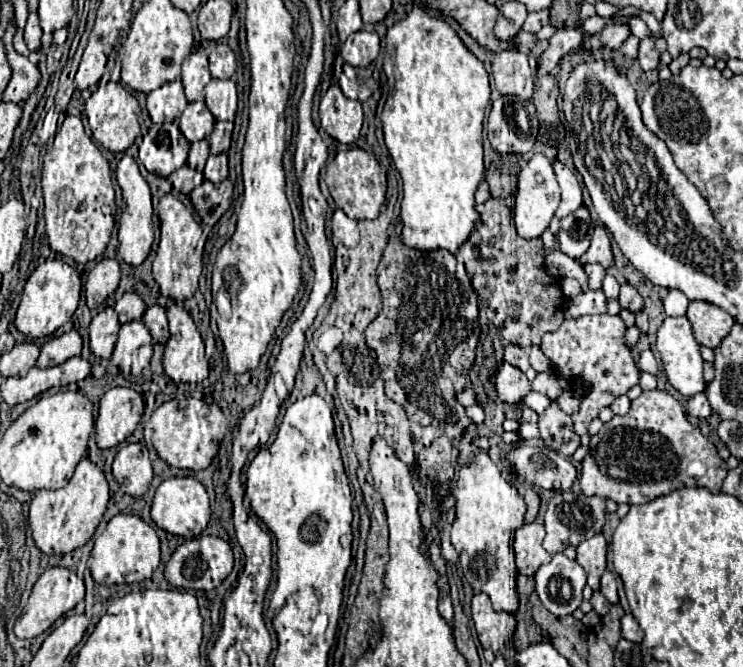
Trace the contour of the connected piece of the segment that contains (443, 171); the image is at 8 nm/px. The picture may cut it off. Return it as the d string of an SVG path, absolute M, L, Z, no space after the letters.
M419 6L407 18L387 30L387 48L383 70L389 80L389 96L383 106L381 122L385 144L395 168L403 180L401 200L401 240L415 250L449 250L457 254L459 246L467 242L479 220L475 210L475 192L485 173L483 150L483 122L489 104L489 76L483 64L463 46L455 30L443 20L433 18Z

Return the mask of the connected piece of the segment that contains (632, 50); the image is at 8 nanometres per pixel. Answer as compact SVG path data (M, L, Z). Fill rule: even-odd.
M629 36L623 46L619 48L619 52L625 56L625 58L637 58L637 48L639 48L639 38L637 36Z

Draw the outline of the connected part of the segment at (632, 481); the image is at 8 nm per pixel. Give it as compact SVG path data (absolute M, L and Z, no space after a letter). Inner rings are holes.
M649 390L631 402L627 414L613 416L591 438L579 484L585 496L611 498L617 504L647 504L683 486L701 486L719 494L725 476L725 460L719 458L715 446L701 430L687 420L681 404L665 390ZM693 460L703 462L707 468L699 478L687 474L687 466Z

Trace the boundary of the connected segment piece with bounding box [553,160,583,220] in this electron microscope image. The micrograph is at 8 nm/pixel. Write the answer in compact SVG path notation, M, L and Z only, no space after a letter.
M555 160L553 168L555 168L557 182L561 186L561 204L559 204L555 216L561 220L567 214L571 214L571 212L575 212L577 208L583 206L583 194L581 194L579 180L575 178L575 174L565 164L561 164L559 160Z

